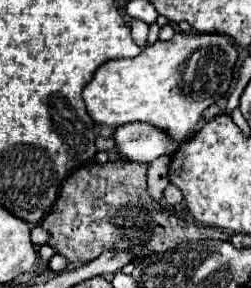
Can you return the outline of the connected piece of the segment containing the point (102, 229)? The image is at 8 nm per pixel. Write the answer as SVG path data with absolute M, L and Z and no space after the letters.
M127 160L105 162L101 166L97 166L95 162L89 162L73 170L67 176L51 212L41 222L41 226L51 234L49 244L59 254L63 254L69 262L89 262L89 260L95 260L105 250L129 250L137 256L149 256L155 252L171 250L173 246L181 242L207 240L207 238L227 240L227 234L219 228L203 228L201 224L195 224L191 220L183 222L181 218L173 218L171 212L163 210L159 204L151 200L151 196L147 194L145 178L147 178L147 164L137 164L137 162L127 162Z

